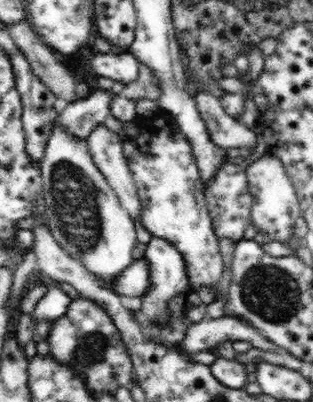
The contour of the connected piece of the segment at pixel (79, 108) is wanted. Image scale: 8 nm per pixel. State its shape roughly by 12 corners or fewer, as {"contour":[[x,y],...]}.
{"contour":[[98,88],[69,103],[58,119],[87,138],[111,115],[111,92]]}

